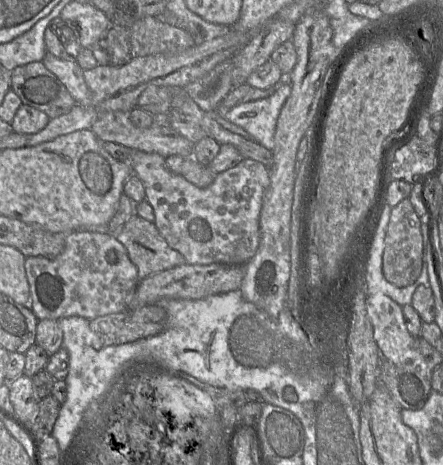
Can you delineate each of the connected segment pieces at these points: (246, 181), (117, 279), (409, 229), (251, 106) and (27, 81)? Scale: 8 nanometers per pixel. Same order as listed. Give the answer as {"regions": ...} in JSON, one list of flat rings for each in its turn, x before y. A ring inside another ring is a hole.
{"regions":[[[131,150,129,164,133,175,140,178,145,187,145,200,154,210,154,224,158,231,172,249,184,256,188,264,245,265,256,254,260,242,259,219,263,196,270,185,269,169,264,164,245,158,235,167,217,174,207,188,199,188,182,175,171,172,166,158,157,153]],[[74,231,67,233,65,240,65,248,57,258,50,260,42,256,27,257,24,266,26,271,26,278,28,280,28,284,30,287,31,310,38,320,42,319,57,320,70,316,79,316,87,320,93,320,99,316,105,316,112,313,119,313,121,311,134,309,134,307,142,307,142,306,133,306,133,295,136,292,136,289,140,283,138,276,138,269,131,262,124,245,119,240,117,240,114,234,98,233,90,231]],[[409,198,392,207,386,230,383,253,383,274,385,279,403,288,412,285,420,276,423,263,423,237,419,216]],[[284,83,269,97,236,105,222,114,272,151,278,116,291,88,290,84]],[[42,61,16,67,11,73,11,89,23,104,46,113,50,119,68,113,76,105,65,85]]]}

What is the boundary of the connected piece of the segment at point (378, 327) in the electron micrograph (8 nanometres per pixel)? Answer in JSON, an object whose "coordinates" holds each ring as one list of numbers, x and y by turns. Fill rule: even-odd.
{"coordinates":[[377,293,367,296,366,308,381,356,395,365,412,359,417,338,411,335,406,326,403,306,389,296]]}

